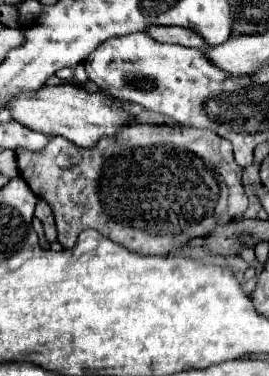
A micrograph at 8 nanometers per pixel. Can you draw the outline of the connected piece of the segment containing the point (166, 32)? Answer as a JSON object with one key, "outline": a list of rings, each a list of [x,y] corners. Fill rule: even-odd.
{"outline":[[[148,27],[146,33],[160,41],[160,43],[178,43],[184,47],[206,47],[206,41],[202,41],[202,37],[198,37],[198,33],[192,33],[190,29],[184,27]]]}

